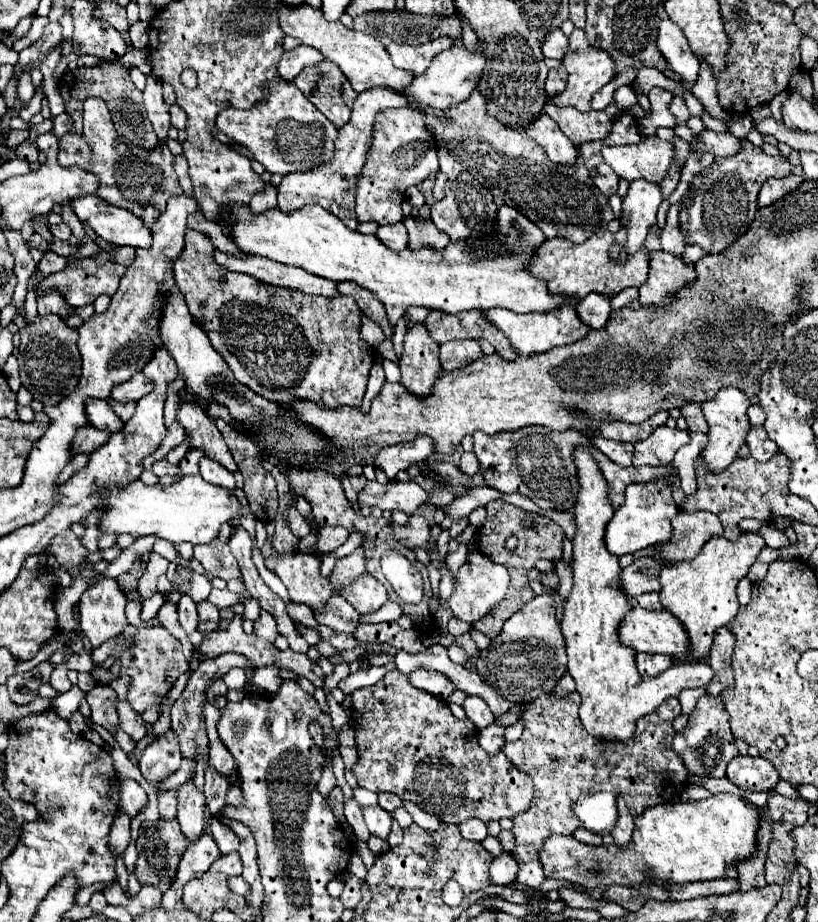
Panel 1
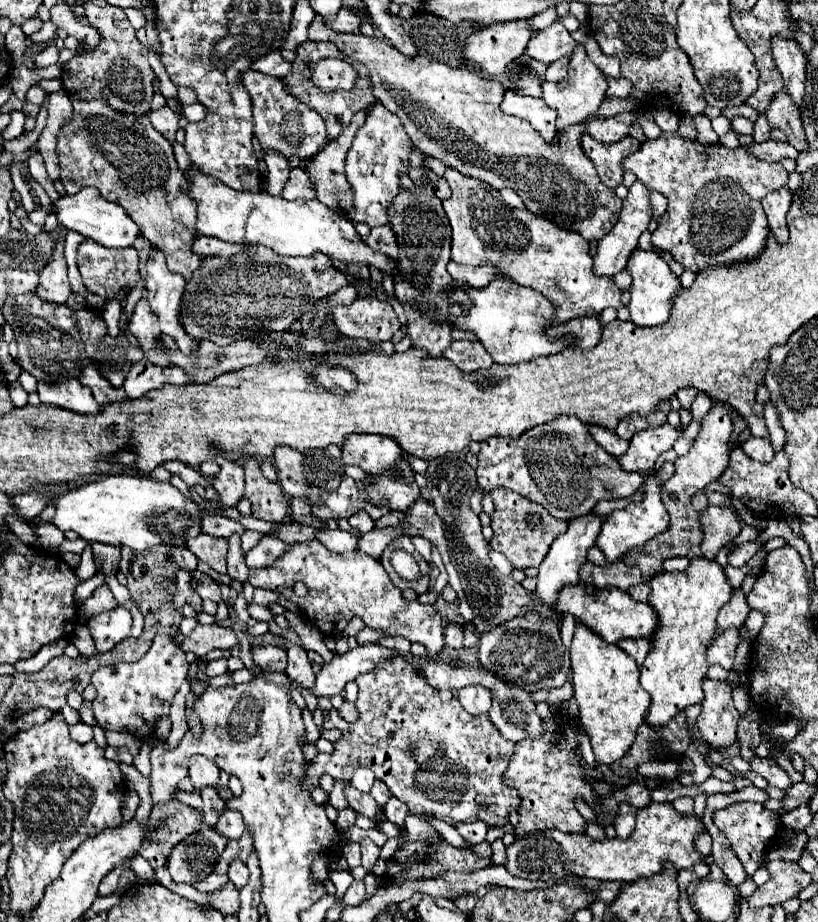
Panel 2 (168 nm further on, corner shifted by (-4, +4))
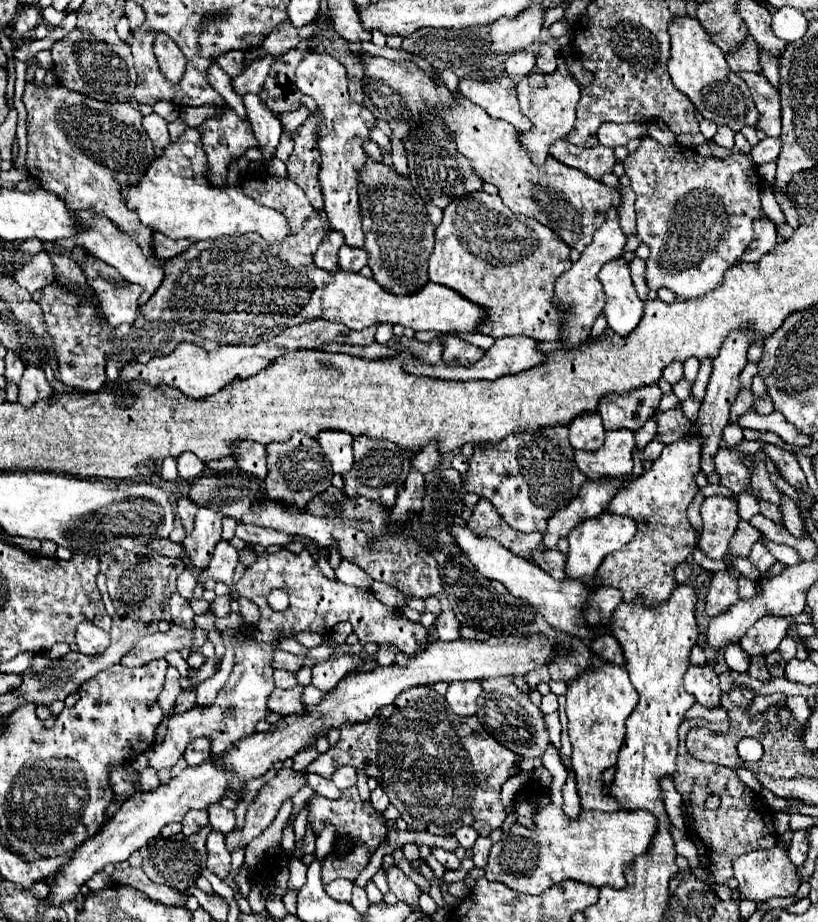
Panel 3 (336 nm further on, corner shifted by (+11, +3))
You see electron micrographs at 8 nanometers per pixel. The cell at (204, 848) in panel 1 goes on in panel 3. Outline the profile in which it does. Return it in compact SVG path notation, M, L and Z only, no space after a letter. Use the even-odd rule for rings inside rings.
M208 827L200 829L196 835L174 835L170 839L152 839L148 845L144 845L144 849L140 849L142 855L142 869L148 875L148 879L152 883L158 885L166 885L170 889L186 889L190 883L194 883L200 877L200 871L206 867L206 835L208 835Z

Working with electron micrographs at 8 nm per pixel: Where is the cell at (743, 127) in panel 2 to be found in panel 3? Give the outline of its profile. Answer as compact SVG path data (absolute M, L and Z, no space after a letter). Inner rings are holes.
M718 127L718 133L714 135L712 141L714 141L716 145L720 145L720 147L732 149L732 147L734 147L734 133L732 133L728 127Z

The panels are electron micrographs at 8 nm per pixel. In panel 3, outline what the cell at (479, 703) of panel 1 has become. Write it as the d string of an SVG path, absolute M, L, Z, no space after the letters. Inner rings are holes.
M456 681L448 685L446 701L452 707L452 711L460 717L470 717L476 713L476 701L482 693L480 681Z

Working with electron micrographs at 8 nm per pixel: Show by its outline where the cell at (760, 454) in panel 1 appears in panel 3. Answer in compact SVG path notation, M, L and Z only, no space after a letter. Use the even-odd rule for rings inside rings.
M720 449L716 453L716 473L720 475L720 485L728 487L736 495L748 491L750 487L750 471L742 463L744 457L746 455L736 449Z

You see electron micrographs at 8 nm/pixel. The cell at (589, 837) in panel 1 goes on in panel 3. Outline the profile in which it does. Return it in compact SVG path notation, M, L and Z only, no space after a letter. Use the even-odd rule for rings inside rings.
M561 757L561 761L568 770L568 778L562 787L562 795L564 795L564 813L572 819L578 817L578 813L582 811L580 807L580 799L578 799L578 791L576 791L576 783L574 783L574 773L572 771L571 760Z

